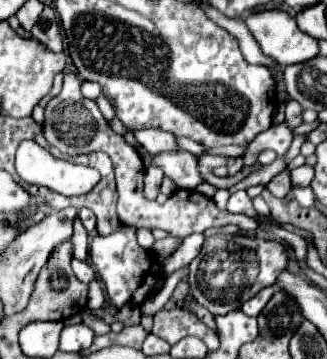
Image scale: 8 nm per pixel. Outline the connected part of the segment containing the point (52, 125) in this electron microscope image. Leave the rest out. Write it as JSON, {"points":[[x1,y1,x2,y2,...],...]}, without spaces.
{"points":[[72,72,64,74,62,92,58,96,54,96,44,108,44,124,42,124,44,138,48,140,50,146,58,148,62,154,68,154,68,156,78,154,78,144,82,144,80,146,82,152,102,150,110,156,110,160,114,164,114,172,116,172,120,222,132,224,138,228,146,228,146,230,154,230,154,228,166,230,178,238,186,238,188,234,194,234,194,232,206,232,208,228,216,228,216,226,222,228,226,224,236,224,244,234,258,228,254,218,220,210,214,204,214,200,198,194,196,190,176,190,162,206,154,200,148,200,144,196,144,172,142,172,144,164,142,164,140,152,136,148,132,148,130,144,126,144,124,138,110,128,108,120,100,112,96,100,88,100,82,96,80,84,82,84,82,80,78,78,78,74,72,74]]}

